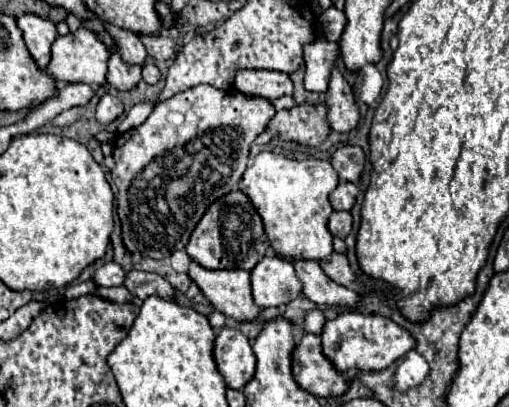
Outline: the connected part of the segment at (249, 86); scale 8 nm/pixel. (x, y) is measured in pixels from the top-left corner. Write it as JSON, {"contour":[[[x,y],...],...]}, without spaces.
{"contour":[[[240,69],[236,71],[236,89],[246,95],[278,99],[292,95],[292,81],[286,73],[268,69]]]}

